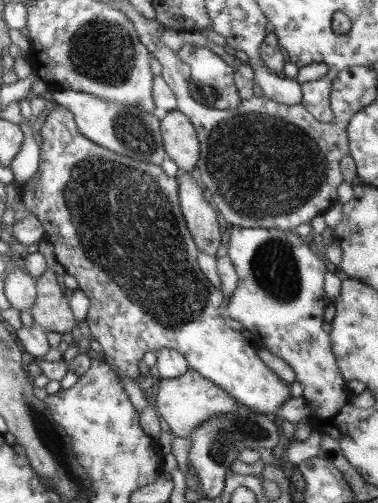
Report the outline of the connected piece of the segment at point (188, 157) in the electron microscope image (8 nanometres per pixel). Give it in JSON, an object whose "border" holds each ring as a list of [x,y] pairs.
{"border":[[[178,110],[167,112],[166,117],[163,117],[160,123],[162,141],[167,156],[178,165],[180,172],[193,172],[191,169],[195,169],[200,159],[200,142],[193,125],[188,121],[188,118]]]}

